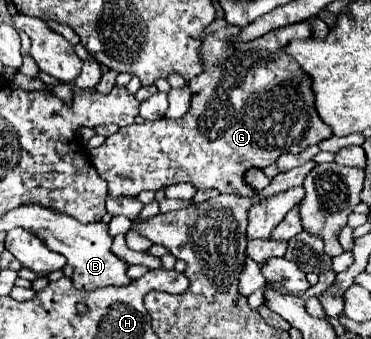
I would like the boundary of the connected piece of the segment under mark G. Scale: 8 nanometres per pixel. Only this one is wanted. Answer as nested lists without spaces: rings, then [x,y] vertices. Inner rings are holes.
[[[294,23],[290,27],[282,27],[270,35],[262,35],[262,39],[254,39],[254,43],[238,43],[238,47],[226,47],[226,39],[234,35],[238,27],[228,25],[208,35],[202,45],[204,71],[188,81],[192,91],[192,105],[188,113],[180,119],[162,117],[158,121],[144,121],[142,125],[120,127],[118,133],[110,135],[100,147],[90,149],[90,161],[94,163],[98,175],[106,179],[108,193],[118,197],[136,197],[140,191],[156,191],[160,187],[168,187],[174,183],[188,181],[196,189],[214,187],[220,193],[236,193],[236,195],[252,195],[250,187],[244,183],[244,173],[248,169],[260,169],[272,165],[282,153],[300,153],[310,145],[318,145],[320,141],[332,135],[330,127],[318,119],[314,111],[314,95],[310,89],[310,77],[282,53],[282,47],[292,39],[306,39],[312,35],[312,27],[308,23]]]

